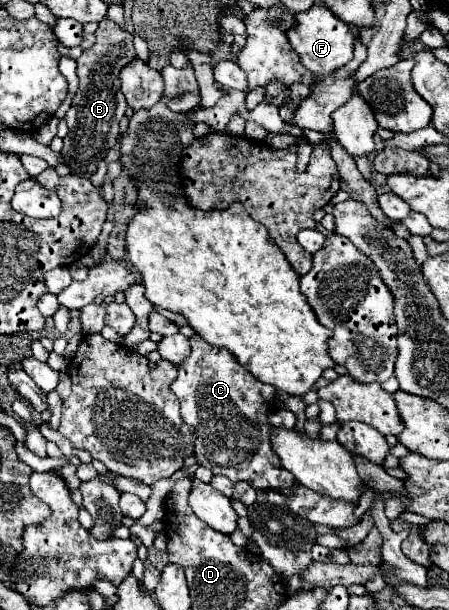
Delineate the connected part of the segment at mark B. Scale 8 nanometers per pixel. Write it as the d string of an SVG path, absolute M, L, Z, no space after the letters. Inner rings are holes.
M109 17L99 21L99 29L95 31L95 45L85 49L77 59L77 75L79 89L73 97L73 105L67 111L65 119L69 125L69 133L63 139L61 157L71 167L73 175L93 175L97 171L97 163L105 159L107 149L115 147L119 137L119 121L125 115L127 101L119 89L119 71L135 59L133 35L119 27Z

